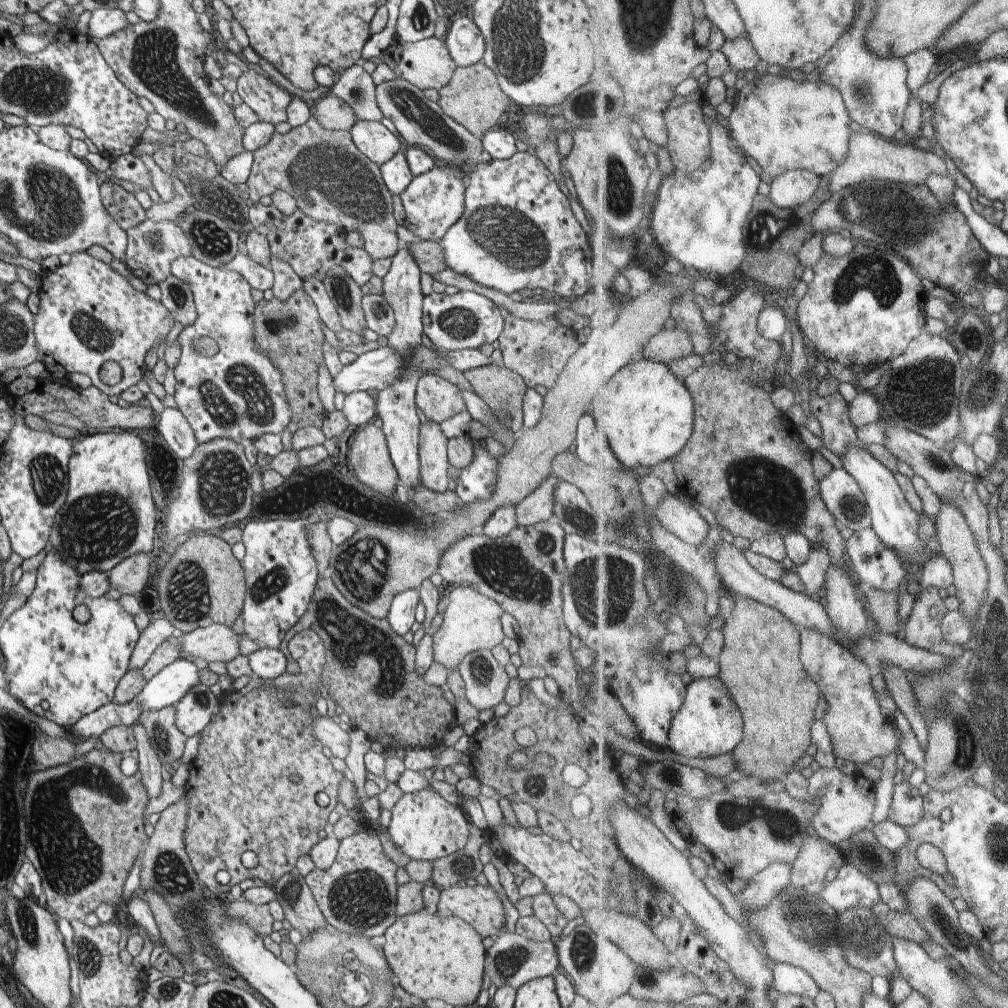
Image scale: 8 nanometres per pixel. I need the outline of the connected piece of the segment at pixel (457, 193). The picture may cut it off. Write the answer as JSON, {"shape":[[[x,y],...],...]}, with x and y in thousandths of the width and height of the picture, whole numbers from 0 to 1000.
{"shape":[[[433,163],[425,171],[413,174],[397,196],[403,210],[401,222],[409,232],[419,236],[419,239],[431,239],[440,236],[440,233],[458,214],[464,173],[458,167]]]}

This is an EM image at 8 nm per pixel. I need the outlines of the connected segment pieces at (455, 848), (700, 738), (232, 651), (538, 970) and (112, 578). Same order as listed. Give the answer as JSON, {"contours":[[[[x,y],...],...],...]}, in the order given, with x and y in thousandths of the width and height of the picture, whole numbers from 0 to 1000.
{"contours":[[[[428,781],[415,786],[401,787],[388,804],[388,813],[383,825],[389,835],[408,853],[430,855],[436,851],[450,847],[462,839],[466,824],[462,806],[443,796]]],[[[716,672],[688,676],[684,681],[680,701],[669,712],[664,745],[681,752],[708,752],[729,747],[740,732],[740,714]]],[[[208,619],[188,628],[177,628],[179,653],[187,653],[197,665],[207,657],[230,657],[238,651],[238,636],[242,632],[222,619]]],[[[498,926],[491,929],[490,936],[482,943],[481,965],[492,980],[506,976],[513,981],[526,972],[549,967],[555,962],[555,958],[549,931],[542,935],[534,935],[520,931],[514,926]]],[[[145,550],[124,554],[107,566],[107,577],[119,589],[137,589],[145,581],[149,569],[149,556]]]]}

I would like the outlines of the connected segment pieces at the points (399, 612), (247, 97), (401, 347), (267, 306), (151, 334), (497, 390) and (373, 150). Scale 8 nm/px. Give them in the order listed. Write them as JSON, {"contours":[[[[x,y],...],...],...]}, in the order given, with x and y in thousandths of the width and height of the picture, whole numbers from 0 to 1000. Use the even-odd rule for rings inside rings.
{"contours":[[[[407,584],[394,589],[389,595],[385,617],[395,631],[401,631],[413,617],[412,607],[416,598],[416,585]]],[[[248,65],[235,79],[235,91],[260,121],[285,121],[285,107],[291,94],[262,73],[255,65]]],[[[399,243],[388,256],[387,268],[380,274],[380,293],[384,301],[389,305],[393,321],[391,327],[384,333],[385,343],[391,345],[395,351],[401,351],[403,355],[409,351],[418,341],[420,330],[420,298],[422,293],[418,286],[418,268],[413,262],[411,254],[405,250],[405,244]]],[[[300,285],[296,286],[284,300],[280,300],[280,298],[276,298],[273,295],[269,298],[260,297],[253,303],[252,313],[252,339],[254,339],[254,345],[258,345],[258,349],[260,349],[260,345],[270,347],[270,355],[268,357],[274,357],[271,361],[276,363],[276,367],[280,369],[280,377],[282,377],[285,399],[290,409],[290,417],[288,417],[288,421],[278,432],[281,440],[280,444],[291,446],[290,433],[292,433],[292,429],[305,423],[318,425],[321,415],[325,412],[321,407],[321,403],[319,403],[317,394],[315,394],[313,367],[310,369],[310,365],[306,365],[310,361],[304,361],[306,357],[300,355],[300,353],[304,353],[304,345],[306,345],[306,349],[310,349],[310,347],[315,349],[312,353],[313,359],[317,357],[319,361],[322,361],[319,343],[322,338],[321,324],[323,323],[315,313],[313,302],[302,290]]],[[[77,250],[70,254],[67,262],[60,263],[56,269],[44,270],[39,296],[39,308],[34,313],[34,331],[38,345],[37,357],[48,367],[47,375],[52,376],[50,372],[60,364],[65,367],[66,372],[80,369],[88,373],[92,382],[107,393],[118,393],[126,385],[139,379],[145,368],[143,355],[146,349],[153,342],[163,342],[165,333],[171,326],[170,313],[160,299],[133,287],[121,272],[113,270],[109,263],[89,254],[87,250]],[[107,358],[113,358],[121,365],[121,377],[114,382],[103,381],[98,374],[101,362]]],[[[489,361],[459,370],[468,381],[470,389],[484,401],[492,417],[515,431],[521,424],[519,397],[523,387],[518,373],[501,363]]],[[[353,119],[346,130],[355,149],[369,162],[379,164],[402,146],[377,120]]]]}

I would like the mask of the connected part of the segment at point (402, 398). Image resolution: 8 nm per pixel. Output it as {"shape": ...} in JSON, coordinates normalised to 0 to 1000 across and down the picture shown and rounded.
{"shape":[[[403,369],[397,377],[393,377],[383,387],[378,387],[372,394],[374,414],[379,417],[379,429],[383,433],[387,454],[393,463],[395,474],[399,481],[407,486],[417,481],[417,413],[413,409],[412,389],[417,369]]]}

